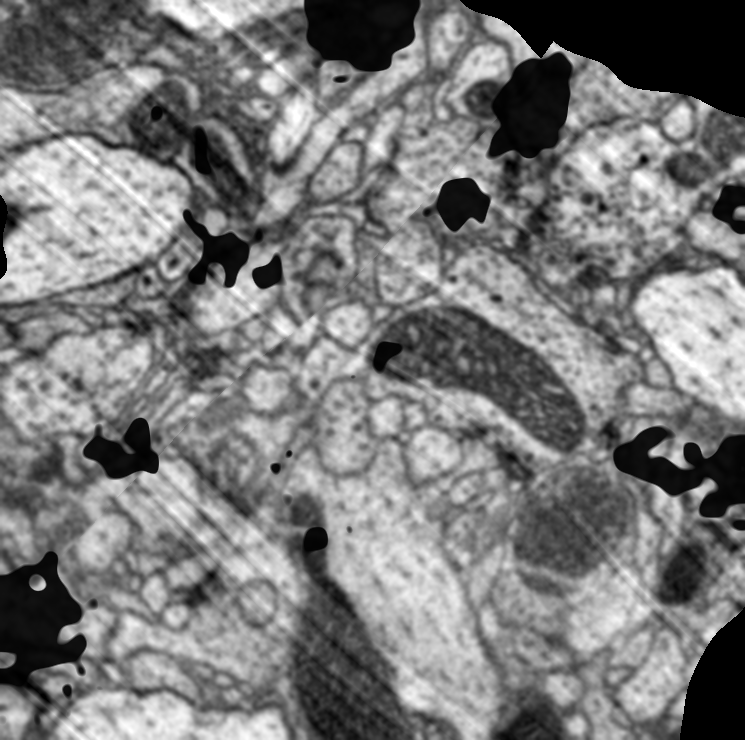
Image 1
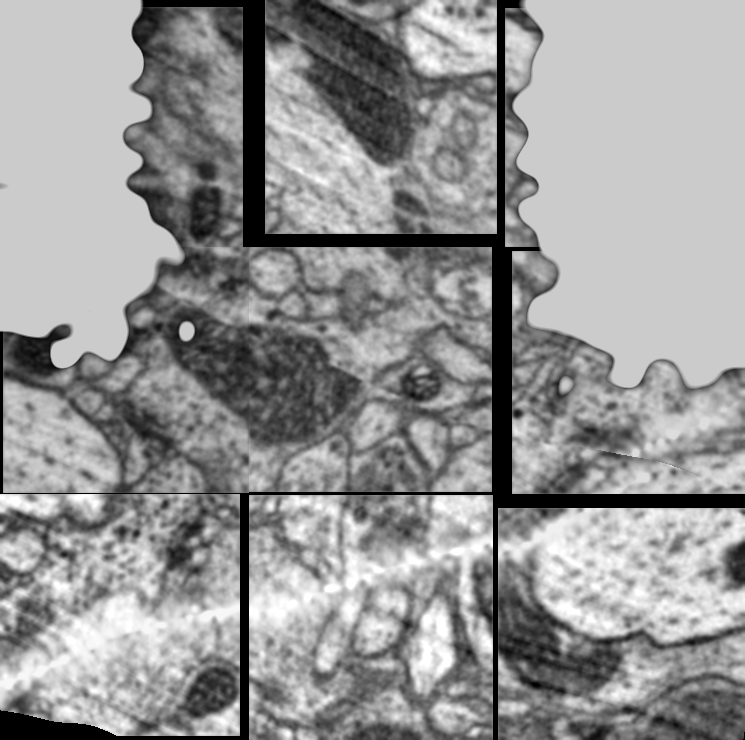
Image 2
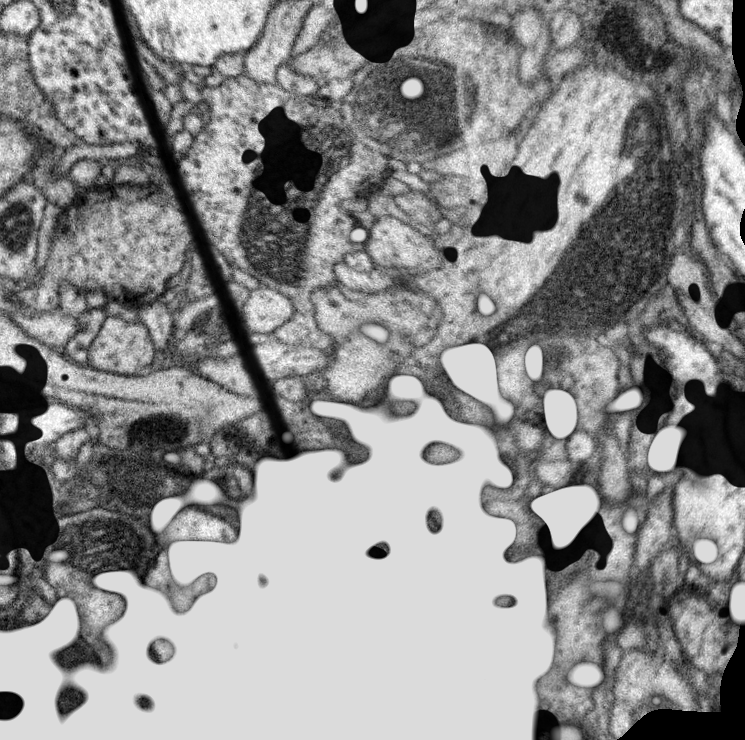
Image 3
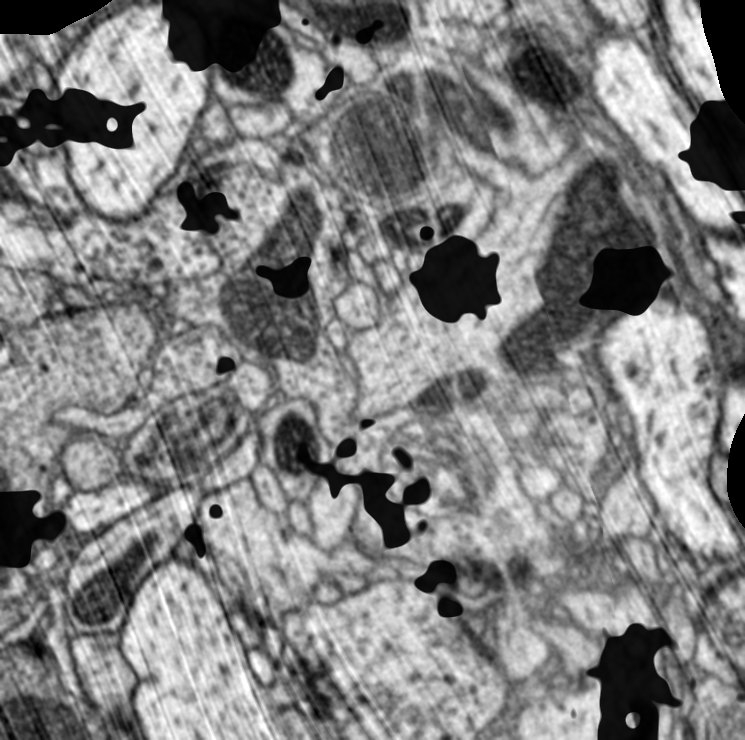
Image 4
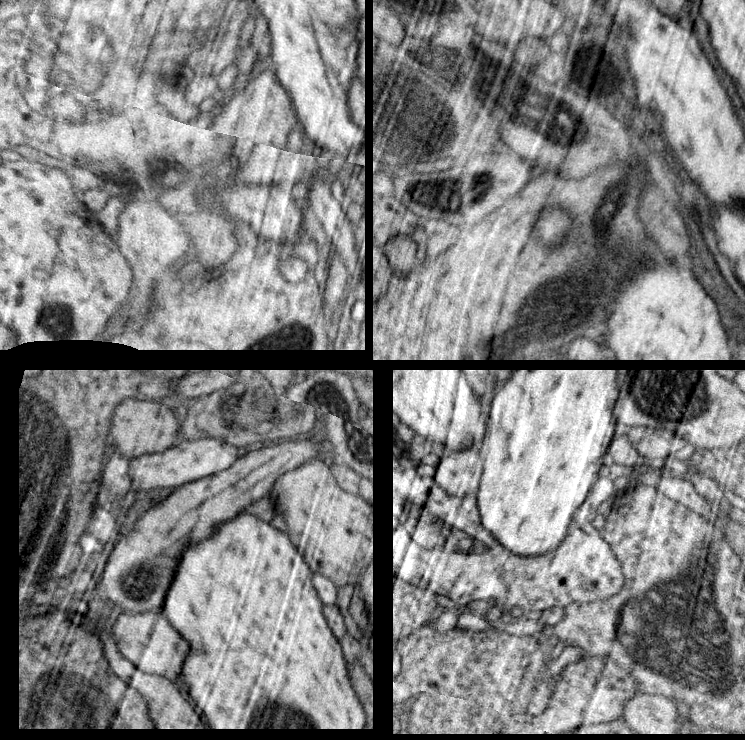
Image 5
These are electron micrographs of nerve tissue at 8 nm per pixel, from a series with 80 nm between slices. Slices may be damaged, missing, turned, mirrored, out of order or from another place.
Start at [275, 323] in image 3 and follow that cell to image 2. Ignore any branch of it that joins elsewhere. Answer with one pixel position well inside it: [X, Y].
[377, 421]

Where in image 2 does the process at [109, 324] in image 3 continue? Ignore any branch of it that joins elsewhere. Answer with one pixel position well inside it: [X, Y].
[381, 623]

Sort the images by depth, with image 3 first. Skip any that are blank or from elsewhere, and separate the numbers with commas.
3, 1, 2, 4, 5

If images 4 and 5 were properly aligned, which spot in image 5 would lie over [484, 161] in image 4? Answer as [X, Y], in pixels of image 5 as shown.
[529, 131]

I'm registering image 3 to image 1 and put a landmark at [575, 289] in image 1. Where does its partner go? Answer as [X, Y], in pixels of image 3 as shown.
[173, 131]

